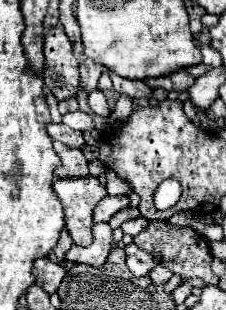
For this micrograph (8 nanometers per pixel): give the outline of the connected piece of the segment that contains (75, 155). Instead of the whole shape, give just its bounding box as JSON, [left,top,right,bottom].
[55,142,89,178]

